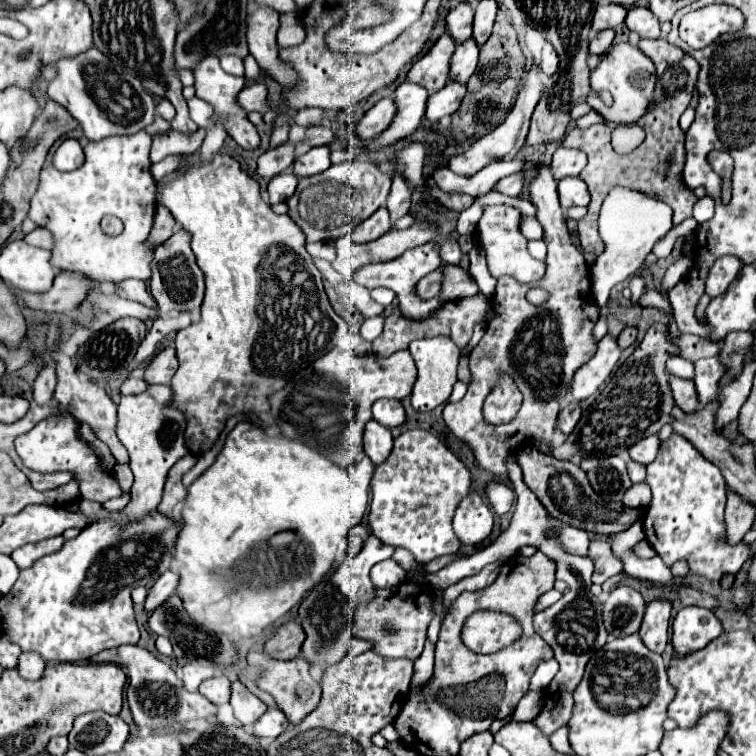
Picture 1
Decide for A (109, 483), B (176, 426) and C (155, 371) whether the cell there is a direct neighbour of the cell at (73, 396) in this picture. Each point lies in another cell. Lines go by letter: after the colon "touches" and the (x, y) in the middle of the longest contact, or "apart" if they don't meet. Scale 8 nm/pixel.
A: touches (70, 413)
B: touches (119, 438)
C: apart

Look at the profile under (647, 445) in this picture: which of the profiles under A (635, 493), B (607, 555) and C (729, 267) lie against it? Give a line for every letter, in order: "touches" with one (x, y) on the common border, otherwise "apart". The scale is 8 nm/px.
A: apart
B: apart
C: apart

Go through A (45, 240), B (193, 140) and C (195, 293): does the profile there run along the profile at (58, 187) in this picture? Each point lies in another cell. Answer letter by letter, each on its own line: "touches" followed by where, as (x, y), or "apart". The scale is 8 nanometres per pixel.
A: touches (49, 232)
B: touches (150, 150)
C: touches (150, 263)

